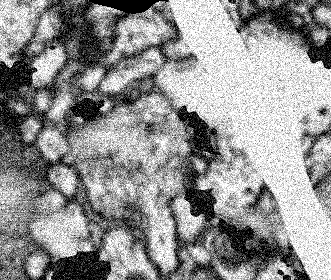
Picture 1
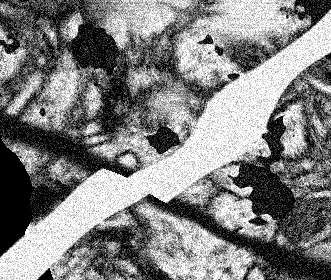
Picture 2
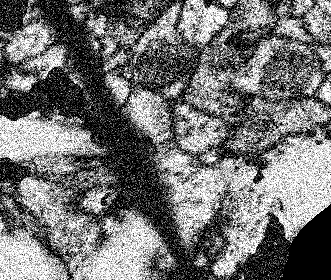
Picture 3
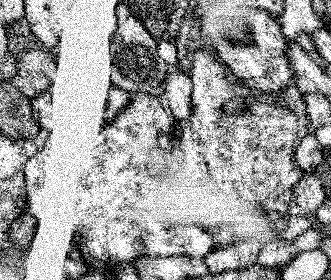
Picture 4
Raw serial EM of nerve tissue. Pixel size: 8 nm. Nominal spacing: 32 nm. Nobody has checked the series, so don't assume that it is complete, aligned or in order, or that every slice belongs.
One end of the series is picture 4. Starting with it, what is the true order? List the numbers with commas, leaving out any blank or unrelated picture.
4, 1, 3, 2

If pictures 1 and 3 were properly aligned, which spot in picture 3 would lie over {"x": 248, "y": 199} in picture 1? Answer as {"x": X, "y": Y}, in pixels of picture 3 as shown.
{"x": 161, "y": 114}

